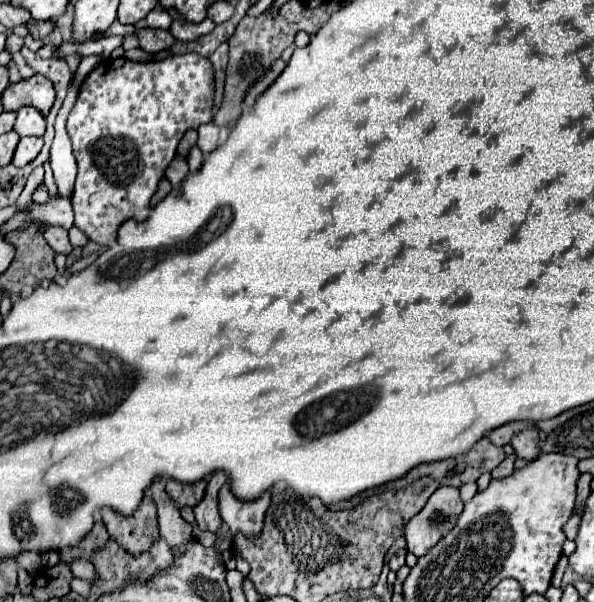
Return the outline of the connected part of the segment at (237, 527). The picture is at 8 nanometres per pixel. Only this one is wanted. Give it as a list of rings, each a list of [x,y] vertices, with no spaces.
[[[228,484],[220,490],[220,516],[230,528],[236,569],[242,572],[244,577],[249,573],[250,566],[240,558],[240,554],[234,546],[236,534],[244,534],[246,538],[256,538],[264,528],[264,516],[266,516],[268,506],[270,506],[270,496],[268,494],[264,494],[262,498],[258,498],[254,502],[238,502],[238,498],[234,498],[234,494],[230,494]]]

